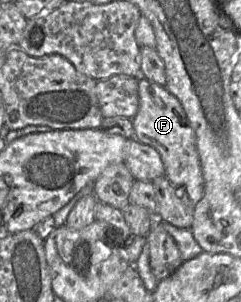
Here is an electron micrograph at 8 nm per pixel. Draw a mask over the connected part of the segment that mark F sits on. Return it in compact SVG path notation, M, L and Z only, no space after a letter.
M140 79L138 85L139 109L134 118L134 137L143 144L155 148L161 156L165 176L174 187L184 188L193 204L204 194L204 180L196 147L195 133L180 101L161 86L148 79Z

